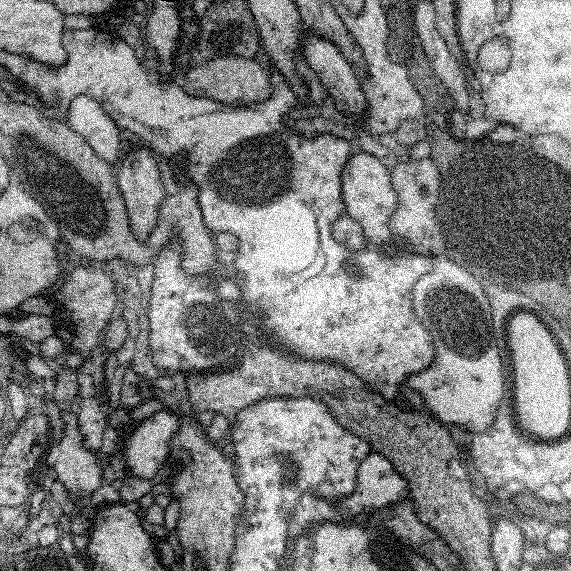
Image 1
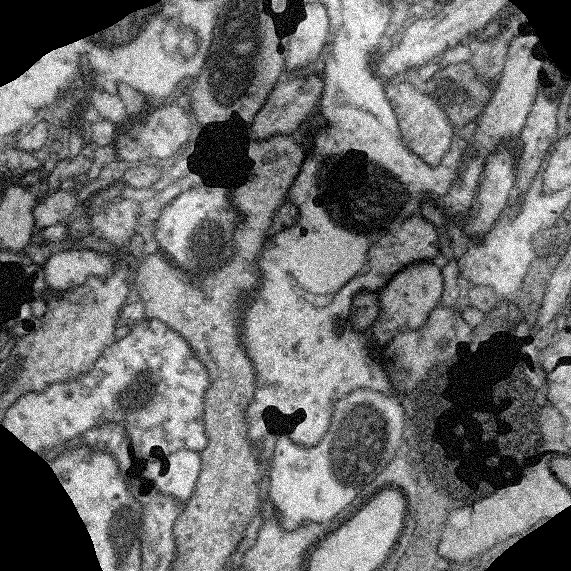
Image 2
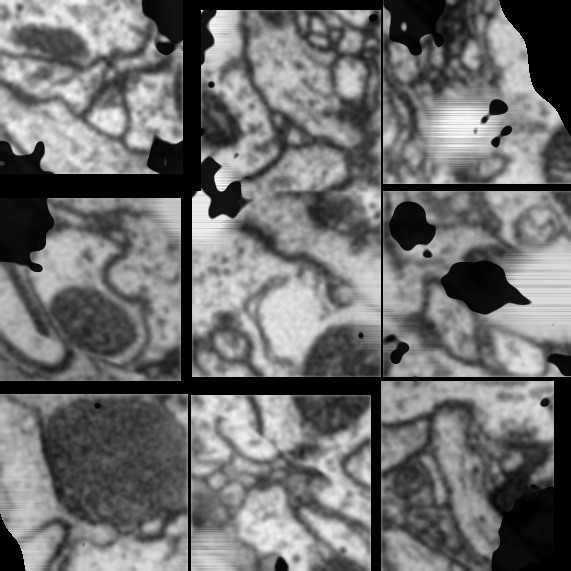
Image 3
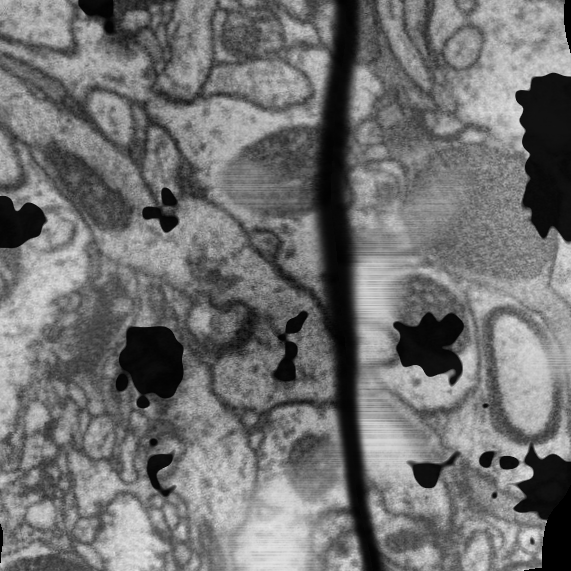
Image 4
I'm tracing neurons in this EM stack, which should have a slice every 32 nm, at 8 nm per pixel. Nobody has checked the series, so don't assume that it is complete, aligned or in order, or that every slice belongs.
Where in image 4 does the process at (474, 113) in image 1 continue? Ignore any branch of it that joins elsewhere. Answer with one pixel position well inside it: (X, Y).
(445, 101)

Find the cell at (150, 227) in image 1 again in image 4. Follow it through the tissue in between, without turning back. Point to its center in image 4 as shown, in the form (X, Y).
(161, 163)

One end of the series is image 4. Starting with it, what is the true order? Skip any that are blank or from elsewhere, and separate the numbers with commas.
4, 3, 2, 1

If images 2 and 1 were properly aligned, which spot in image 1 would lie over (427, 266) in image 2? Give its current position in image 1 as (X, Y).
(351, 159)

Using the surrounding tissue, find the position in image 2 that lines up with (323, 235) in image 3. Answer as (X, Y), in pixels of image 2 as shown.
(236, 248)

